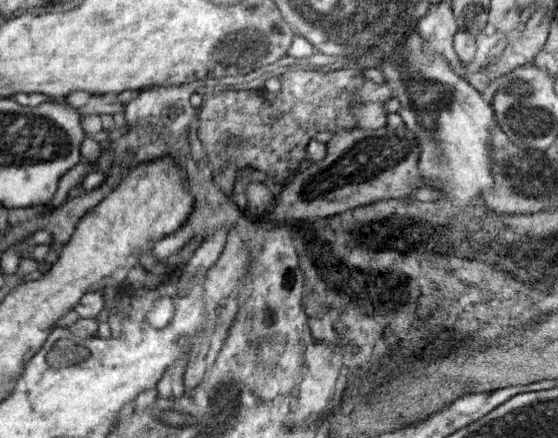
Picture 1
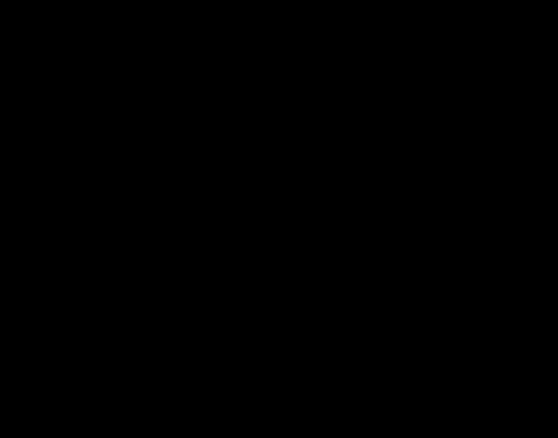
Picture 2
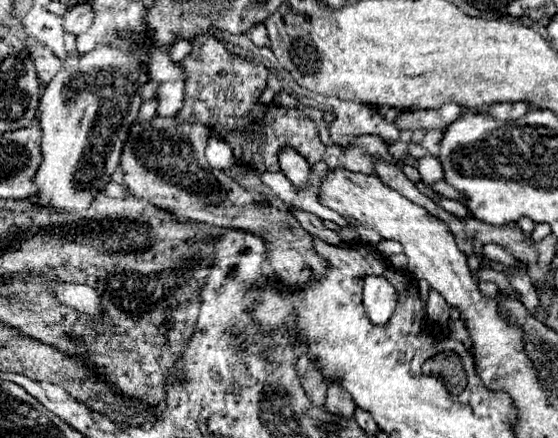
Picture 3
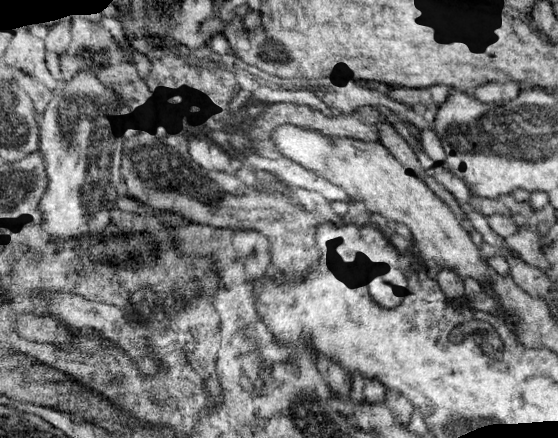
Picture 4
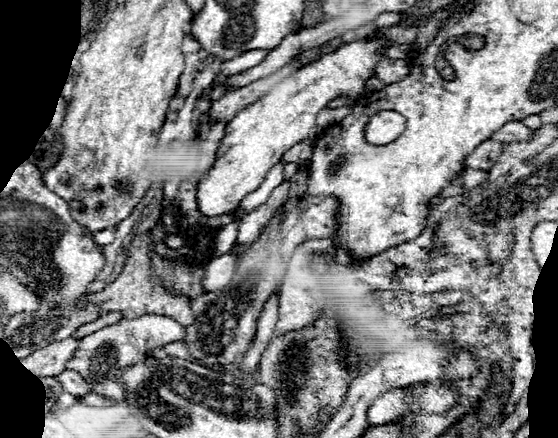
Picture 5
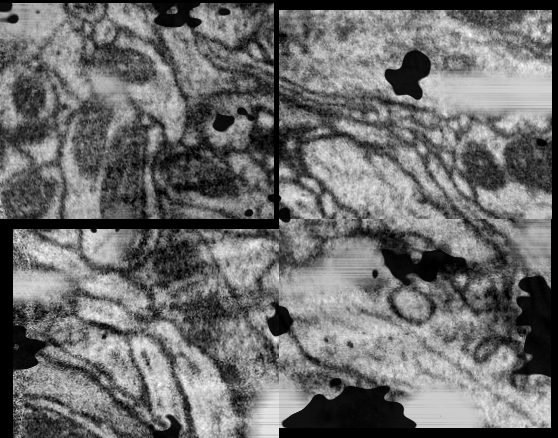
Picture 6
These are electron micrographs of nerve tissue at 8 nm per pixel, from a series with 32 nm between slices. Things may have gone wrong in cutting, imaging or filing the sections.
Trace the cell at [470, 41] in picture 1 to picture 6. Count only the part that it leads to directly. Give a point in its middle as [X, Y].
[104, 34]

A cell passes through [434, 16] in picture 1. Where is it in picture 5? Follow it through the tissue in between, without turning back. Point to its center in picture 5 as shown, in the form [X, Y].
[100, 356]

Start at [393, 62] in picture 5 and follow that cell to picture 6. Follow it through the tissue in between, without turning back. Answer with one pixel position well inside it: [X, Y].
[480, 295]

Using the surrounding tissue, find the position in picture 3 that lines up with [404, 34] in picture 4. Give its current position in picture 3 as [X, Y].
[426, 49]

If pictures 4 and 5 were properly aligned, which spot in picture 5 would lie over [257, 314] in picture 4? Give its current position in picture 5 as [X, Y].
[375, 252]

